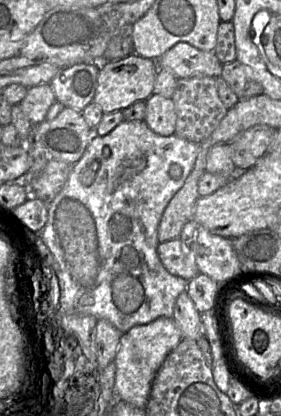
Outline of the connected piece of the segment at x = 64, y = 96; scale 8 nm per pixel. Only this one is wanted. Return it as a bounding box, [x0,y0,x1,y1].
[49,63,99,112]

